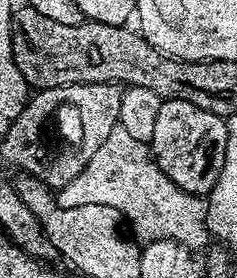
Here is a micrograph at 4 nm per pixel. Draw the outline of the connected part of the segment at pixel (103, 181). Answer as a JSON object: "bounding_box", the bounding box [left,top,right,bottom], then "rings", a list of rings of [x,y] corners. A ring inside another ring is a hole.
{"bounding_box":[55,125,212,251],"rings":[[[123,125],[112,127],[107,140],[92,153],[88,165],[84,167],[78,177],[74,177],[68,185],[61,187],[55,194],[57,205],[60,208],[78,207],[78,205],[109,205],[120,211],[122,218],[128,224],[129,230],[139,244],[145,245],[153,240],[170,239],[191,251],[197,251],[211,242],[212,236],[207,228],[207,198],[188,194],[186,190],[171,181],[166,173],[160,169],[154,160],[154,152],[149,144],[137,141],[125,131]]]}

